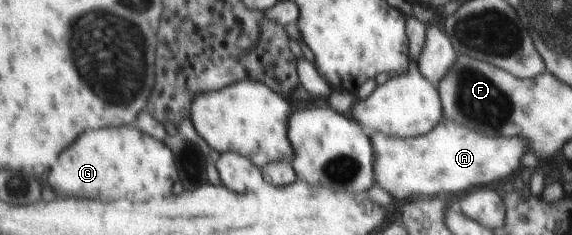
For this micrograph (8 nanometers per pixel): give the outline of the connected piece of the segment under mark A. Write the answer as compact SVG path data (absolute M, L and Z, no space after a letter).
M443 119L431 131L412 138L385 134L370 134L368 138L374 153L374 183L401 202L433 195L458 198L481 186L499 185L497 181L507 179L521 167L521 155L527 151L527 143L523 143L523 139L499 136L489 139L478 131Z

